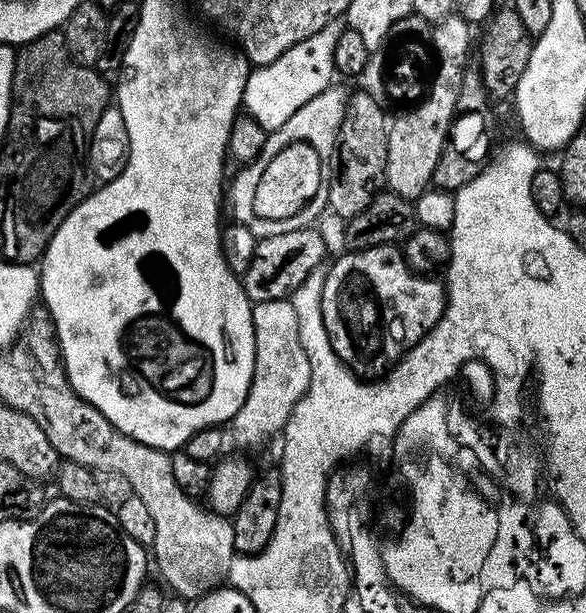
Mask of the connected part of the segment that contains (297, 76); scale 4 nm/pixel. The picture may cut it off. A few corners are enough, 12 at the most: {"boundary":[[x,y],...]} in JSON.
{"boundary":[[336,17],[253,68],[243,108],[277,129],[333,84]]}

